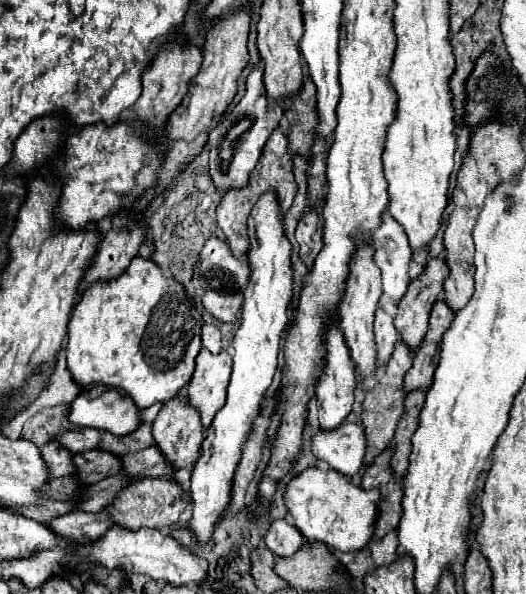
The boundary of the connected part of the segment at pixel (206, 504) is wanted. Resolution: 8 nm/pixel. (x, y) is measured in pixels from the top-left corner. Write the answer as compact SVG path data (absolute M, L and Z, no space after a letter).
M274 192L262 194L254 204L248 218L248 238L250 238L250 248L246 260L250 266L250 282L244 288L240 322L232 342L234 370L228 386L228 398L224 408L214 416L210 428L206 430L200 460L192 470L190 494L194 500L194 516L190 520L190 528L200 542L210 540L214 524L228 508L232 478L242 456L242 446L252 430L254 418L260 412L264 392L270 388L272 378L278 370L280 340L288 324L288 306L292 300L292 278L294 278L294 268L290 262L292 246L290 240L286 238L278 196Z

